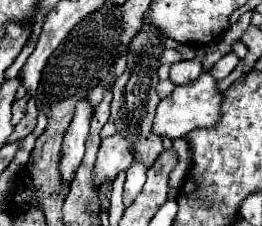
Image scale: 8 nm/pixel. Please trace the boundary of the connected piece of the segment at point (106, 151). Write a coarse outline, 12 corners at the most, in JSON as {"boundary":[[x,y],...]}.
{"boundary":[[103,139],[93,167],[95,187],[113,181],[133,163],[129,143]]}

